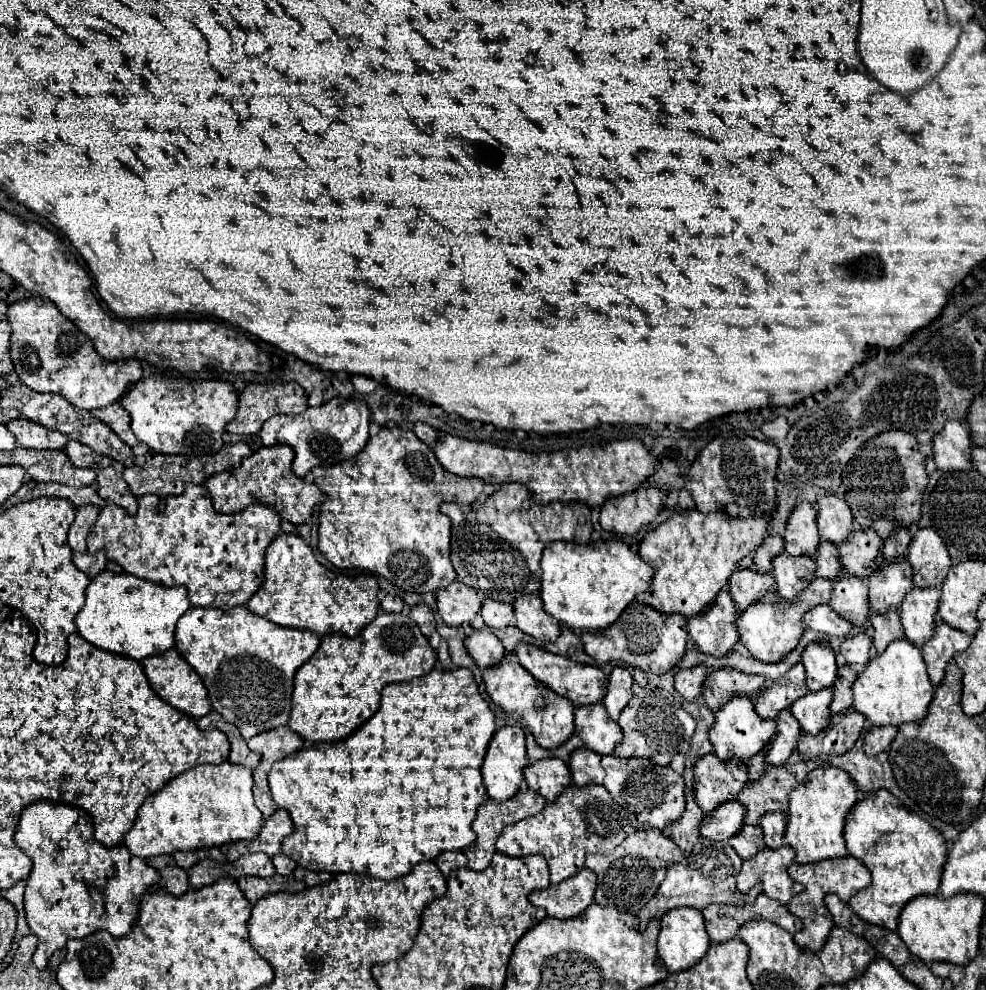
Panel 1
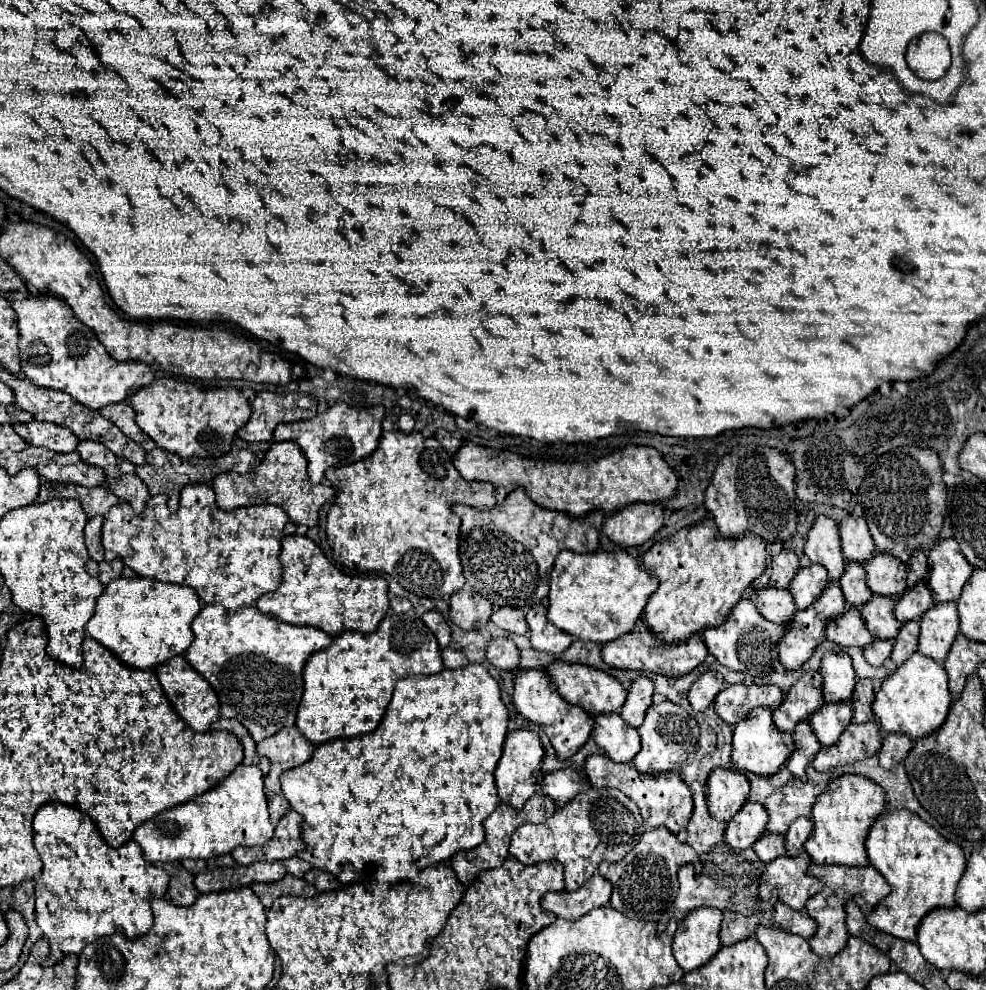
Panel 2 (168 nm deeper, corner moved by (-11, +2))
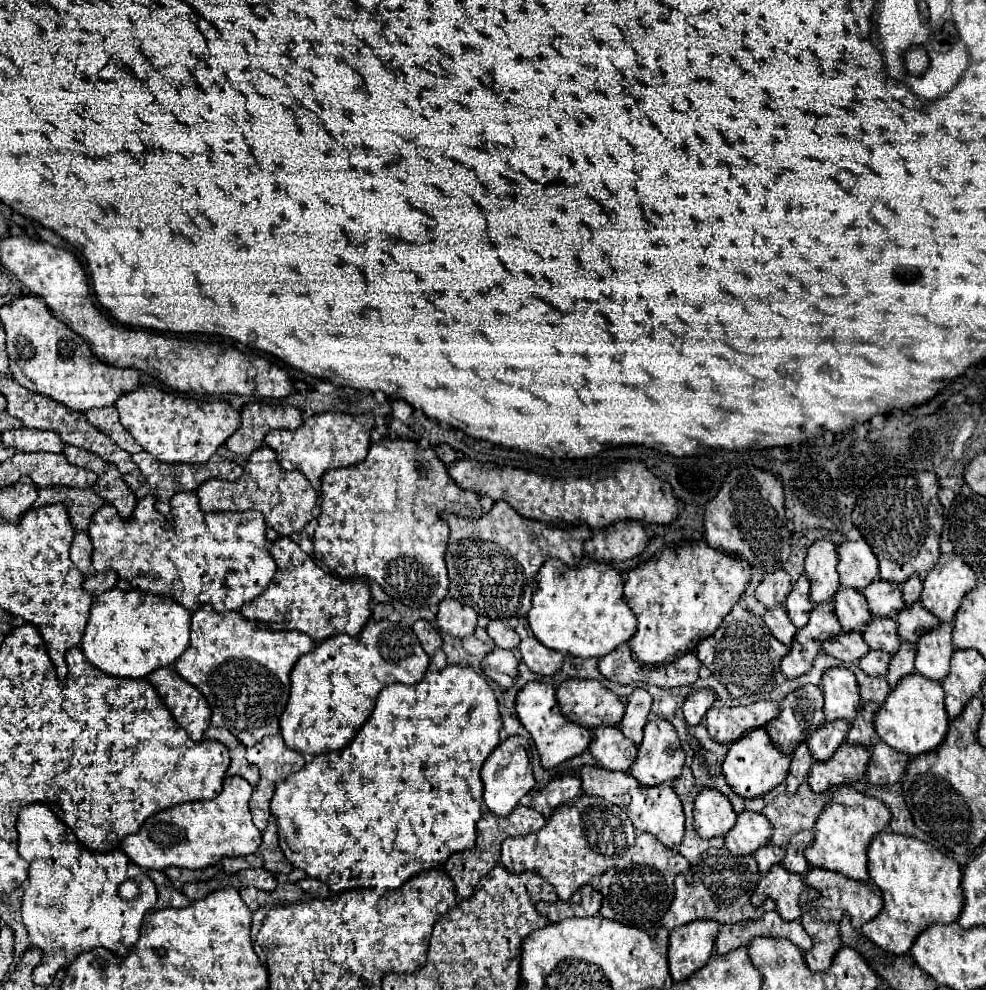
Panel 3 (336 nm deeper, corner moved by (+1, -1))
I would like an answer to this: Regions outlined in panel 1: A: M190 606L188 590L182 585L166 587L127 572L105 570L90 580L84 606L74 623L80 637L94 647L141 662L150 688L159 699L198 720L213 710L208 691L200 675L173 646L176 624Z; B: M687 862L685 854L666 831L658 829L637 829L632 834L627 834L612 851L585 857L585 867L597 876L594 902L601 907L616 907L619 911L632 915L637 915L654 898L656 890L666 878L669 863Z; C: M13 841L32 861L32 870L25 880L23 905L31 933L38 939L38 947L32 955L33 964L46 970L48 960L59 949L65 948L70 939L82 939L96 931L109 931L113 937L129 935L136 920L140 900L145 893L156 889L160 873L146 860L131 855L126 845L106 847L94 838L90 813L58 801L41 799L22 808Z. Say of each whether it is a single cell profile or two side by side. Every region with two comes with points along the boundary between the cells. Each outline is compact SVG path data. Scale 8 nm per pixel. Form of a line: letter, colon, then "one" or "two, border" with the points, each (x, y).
A: two, border (173, 646), (160, 653), (145, 656), (140, 661)
B: one
C: one

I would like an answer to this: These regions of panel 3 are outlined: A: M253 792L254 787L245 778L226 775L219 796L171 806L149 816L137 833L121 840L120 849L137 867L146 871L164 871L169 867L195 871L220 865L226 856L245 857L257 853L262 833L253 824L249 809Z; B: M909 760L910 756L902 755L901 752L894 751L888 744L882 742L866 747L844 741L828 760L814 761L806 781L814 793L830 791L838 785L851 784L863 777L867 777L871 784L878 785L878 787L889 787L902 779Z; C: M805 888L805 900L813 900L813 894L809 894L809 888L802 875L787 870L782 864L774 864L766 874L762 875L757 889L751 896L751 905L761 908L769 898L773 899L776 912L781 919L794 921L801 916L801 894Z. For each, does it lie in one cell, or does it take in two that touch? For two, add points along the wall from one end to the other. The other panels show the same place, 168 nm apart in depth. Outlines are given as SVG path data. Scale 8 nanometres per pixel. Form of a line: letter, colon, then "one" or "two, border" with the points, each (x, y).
A: one
B: two, border (871, 747), (865, 770), (866, 776)
C: one

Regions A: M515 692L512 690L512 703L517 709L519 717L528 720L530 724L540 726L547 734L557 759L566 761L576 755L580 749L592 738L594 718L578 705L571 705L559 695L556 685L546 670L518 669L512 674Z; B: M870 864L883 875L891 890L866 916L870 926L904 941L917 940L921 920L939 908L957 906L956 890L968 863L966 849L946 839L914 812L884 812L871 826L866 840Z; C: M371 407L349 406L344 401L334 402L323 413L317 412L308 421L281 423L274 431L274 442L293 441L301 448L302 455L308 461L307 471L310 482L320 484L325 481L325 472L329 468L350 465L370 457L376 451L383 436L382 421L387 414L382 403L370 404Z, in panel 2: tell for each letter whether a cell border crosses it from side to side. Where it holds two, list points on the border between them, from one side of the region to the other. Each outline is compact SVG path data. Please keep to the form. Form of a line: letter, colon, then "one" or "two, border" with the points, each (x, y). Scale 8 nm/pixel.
A: one
B: one
C: one

